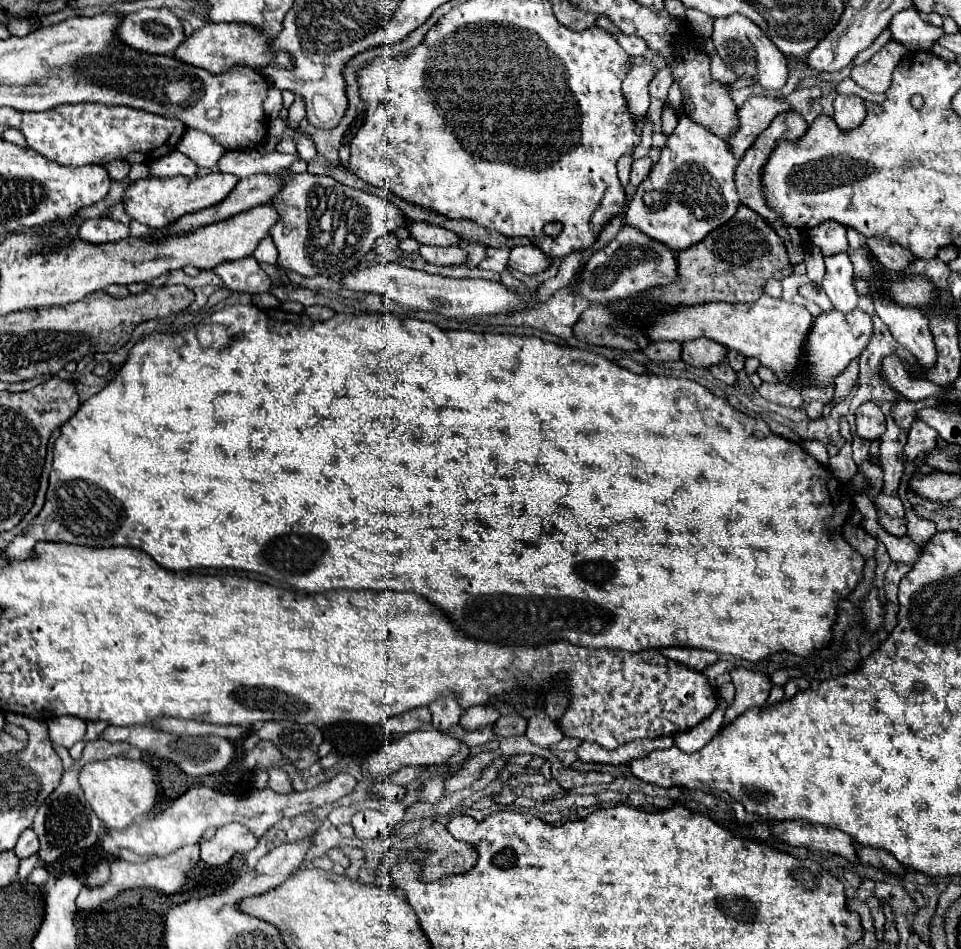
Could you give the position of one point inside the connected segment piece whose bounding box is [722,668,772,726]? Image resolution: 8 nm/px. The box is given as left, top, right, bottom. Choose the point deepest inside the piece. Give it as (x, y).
(752, 688)

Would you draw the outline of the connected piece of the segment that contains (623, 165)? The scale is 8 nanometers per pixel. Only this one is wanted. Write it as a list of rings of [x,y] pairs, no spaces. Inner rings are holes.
[[[624,154],[624,156],[618,160],[618,178],[620,178],[620,182],[622,182],[624,188],[630,186],[630,180],[628,180],[630,166],[632,166],[632,154]]]

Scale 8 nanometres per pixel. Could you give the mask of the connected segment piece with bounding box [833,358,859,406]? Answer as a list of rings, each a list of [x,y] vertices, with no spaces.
[[[859,358],[854,359],[848,367],[836,378],[834,378],[834,400],[835,406],[854,386],[854,382],[858,379],[859,375]]]

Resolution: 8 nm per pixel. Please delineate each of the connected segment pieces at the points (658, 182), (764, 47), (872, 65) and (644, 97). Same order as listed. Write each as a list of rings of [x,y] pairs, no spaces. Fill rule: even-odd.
[[[682,114],[678,118],[676,130],[662,148],[658,162],[652,166],[650,176],[634,192],[628,206],[626,224],[640,226],[644,234],[656,238],[658,242],[664,242],[672,250],[686,250],[704,240],[708,232],[728,222],[736,214],[738,202],[740,200],[734,188],[734,180],[726,180],[726,144],[716,138],[708,128],[692,122],[688,116]]]
[[[734,14],[728,18],[716,18],[712,40],[714,40],[718,56],[726,62],[728,68],[736,70],[738,76],[750,74],[756,80],[756,84],[760,84],[768,92],[780,90],[786,84],[788,68],[786,68],[784,54],[780,54],[780,50],[770,42],[770,38],[746,16]]]
[[[888,42],[872,60],[862,66],[853,66],[851,78],[871,93],[885,93],[892,82],[892,72],[904,54],[904,46]]]
[[[642,62],[638,66],[634,66],[624,82],[622,82],[622,96],[626,100],[626,108],[632,116],[634,122],[642,120],[648,106],[650,106],[650,96],[648,96],[648,84],[652,80],[652,64]]]

